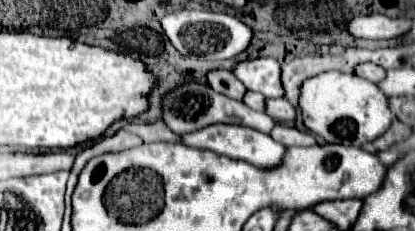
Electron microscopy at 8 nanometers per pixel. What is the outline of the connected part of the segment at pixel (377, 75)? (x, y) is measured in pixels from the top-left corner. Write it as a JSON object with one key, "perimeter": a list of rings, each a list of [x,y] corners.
{"perimeter":[[[359,63],[353,67],[353,73],[357,73],[359,77],[371,81],[371,83],[377,83],[377,79],[381,81],[385,77],[385,71],[373,63]]]}

